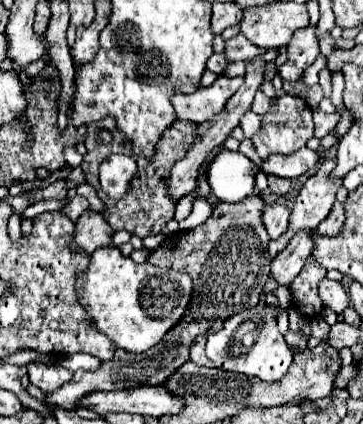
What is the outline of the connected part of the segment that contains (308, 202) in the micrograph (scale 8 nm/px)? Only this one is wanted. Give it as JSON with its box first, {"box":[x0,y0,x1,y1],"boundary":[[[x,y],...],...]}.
{"box":[268,159,342,259],"boundary":[[[334,159],[324,161],[318,173],[312,175],[296,195],[296,205],[290,215],[288,231],[280,239],[268,243],[268,253],[272,259],[274,255],[278,255],[278,251],[282,251],[282,247],[286,247],[288,239],[292,239],[298,229],[316,229],[328,217],[336,201],[336,191],[342,187],[342,179],[338,179],[338,183],[330,179],[334,165]]]}

